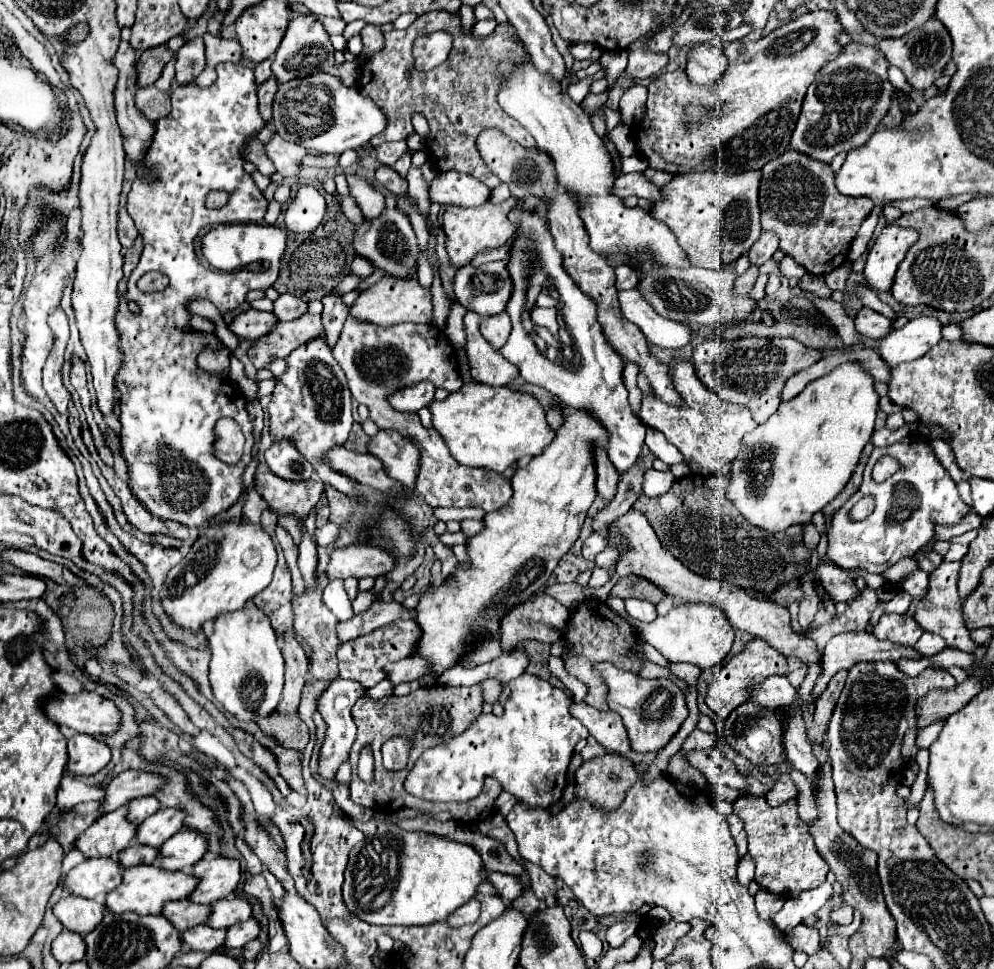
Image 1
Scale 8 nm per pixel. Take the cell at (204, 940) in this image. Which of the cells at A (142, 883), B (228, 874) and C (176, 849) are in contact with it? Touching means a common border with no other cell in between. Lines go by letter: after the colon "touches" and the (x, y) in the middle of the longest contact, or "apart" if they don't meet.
A: apart
B: apart
C: apart

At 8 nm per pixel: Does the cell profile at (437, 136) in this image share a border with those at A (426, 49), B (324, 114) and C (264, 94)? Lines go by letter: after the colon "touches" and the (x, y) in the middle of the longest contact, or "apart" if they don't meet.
A: touches (423, 35)
B: touches (378, 107)
C: apart

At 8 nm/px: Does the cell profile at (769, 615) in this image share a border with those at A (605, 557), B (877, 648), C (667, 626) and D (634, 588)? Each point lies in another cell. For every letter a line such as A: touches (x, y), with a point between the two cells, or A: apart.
A: touches (617, 552)
B: touches (816, 678)
C: touches (711, 605)
D: touches (642, 577)

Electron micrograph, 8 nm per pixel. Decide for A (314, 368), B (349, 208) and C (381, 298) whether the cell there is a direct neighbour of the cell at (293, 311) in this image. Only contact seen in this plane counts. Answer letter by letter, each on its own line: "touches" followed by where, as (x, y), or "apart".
A: apart
B: apart
C: apart

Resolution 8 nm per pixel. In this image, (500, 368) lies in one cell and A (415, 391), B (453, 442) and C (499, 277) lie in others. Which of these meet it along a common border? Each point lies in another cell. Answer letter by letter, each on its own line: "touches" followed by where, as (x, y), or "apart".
A: apart
B: touches (492, 384)
C: touches (476, 313)

